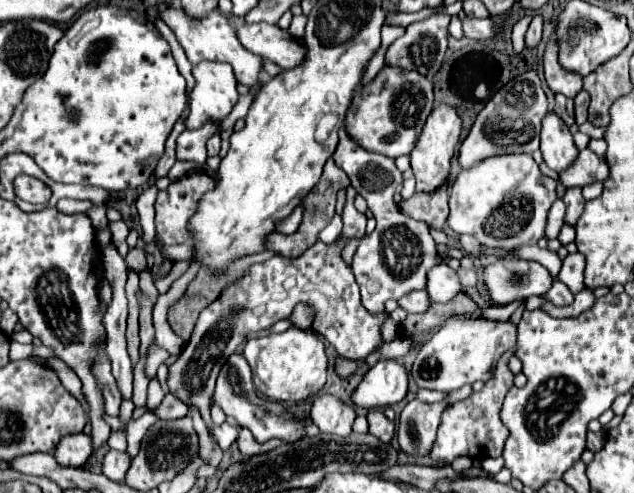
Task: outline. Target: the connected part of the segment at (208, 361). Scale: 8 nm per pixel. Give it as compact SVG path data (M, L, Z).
M349 186L343 210L341 240L329 246L315 244L299 258L271 258L263 264L249 266L239 280L227 286L221 296L199 314L197 328L193 328L191 340L187 342L175 364L169 366L169 392L183 398L183 402L187 402L189 406L197 406L201 410L205 424L217 436L219 448L223 452L237 440L237 428L231 428L229 424L223 424L221 428L213 426L209 418L209 398L225 360L249 334L269 330L275 322L287 318L299 302L303 302L313 308L311 330L327 338L335 346L339 356L347 360L365 360L383 344L381 326L389 318L389 312L373 314L361 304L359 286L355 282L351 266L343 260L343 248L351 240L359 240L365 236L367 218L353 206L355 194L355 188Z

